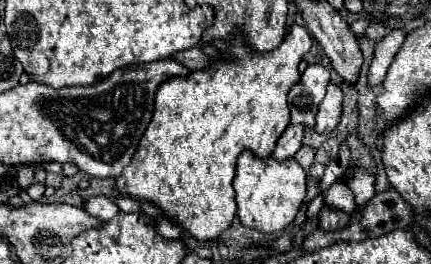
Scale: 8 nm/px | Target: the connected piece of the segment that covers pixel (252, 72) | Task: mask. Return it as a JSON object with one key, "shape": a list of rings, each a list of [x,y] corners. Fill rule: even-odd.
{"shape":[[[293,25],[283,43],[269,53],[253,53],[241,37],[231,37],[227,45],[227,57],[223,61],[213,61],[209,71],[193,71],[189,77],[175,77],[157,89],[153,119],[139,141],[133,161],[115,181],[115,189],[121,195],[157,205],[169,221],[177,223],[189,237],[197,241],[217,241],[223,231],[231,227],[237,215],[233,191],[237,157],[245,149],[259,159],[269,157],[277,139],[287,129],[287,91],[299,79],[297,65],[303,53],[311,49],[313,37],[305,27]]]}

